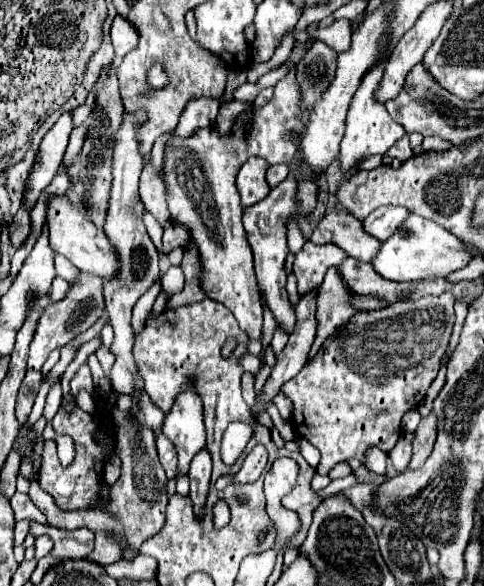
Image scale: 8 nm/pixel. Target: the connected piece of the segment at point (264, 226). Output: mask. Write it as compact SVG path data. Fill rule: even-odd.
M288 177L282 181L278 187L274 187L266 199L258 201L254 207L246 207L246 213L242 217L244 231L248 237L248 243L254 251L254 269L258 277L258 285L266 295L266 303L272 309L278 325L282 325L288 333L292 331L296 317L294 309L290 307L288 295L286 295L286 271L284 271L284 261L288 255L288 245L286 245L286 217L294 215L294 209L298 209L298 181L294 177Z

